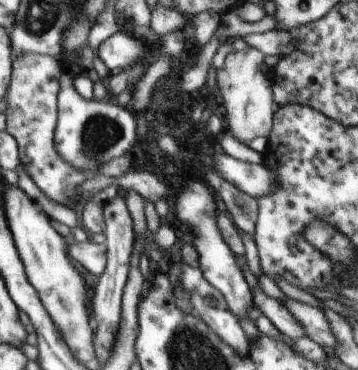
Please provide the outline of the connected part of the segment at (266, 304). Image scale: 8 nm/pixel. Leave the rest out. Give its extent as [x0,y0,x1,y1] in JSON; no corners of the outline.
[251,284,304,340]

